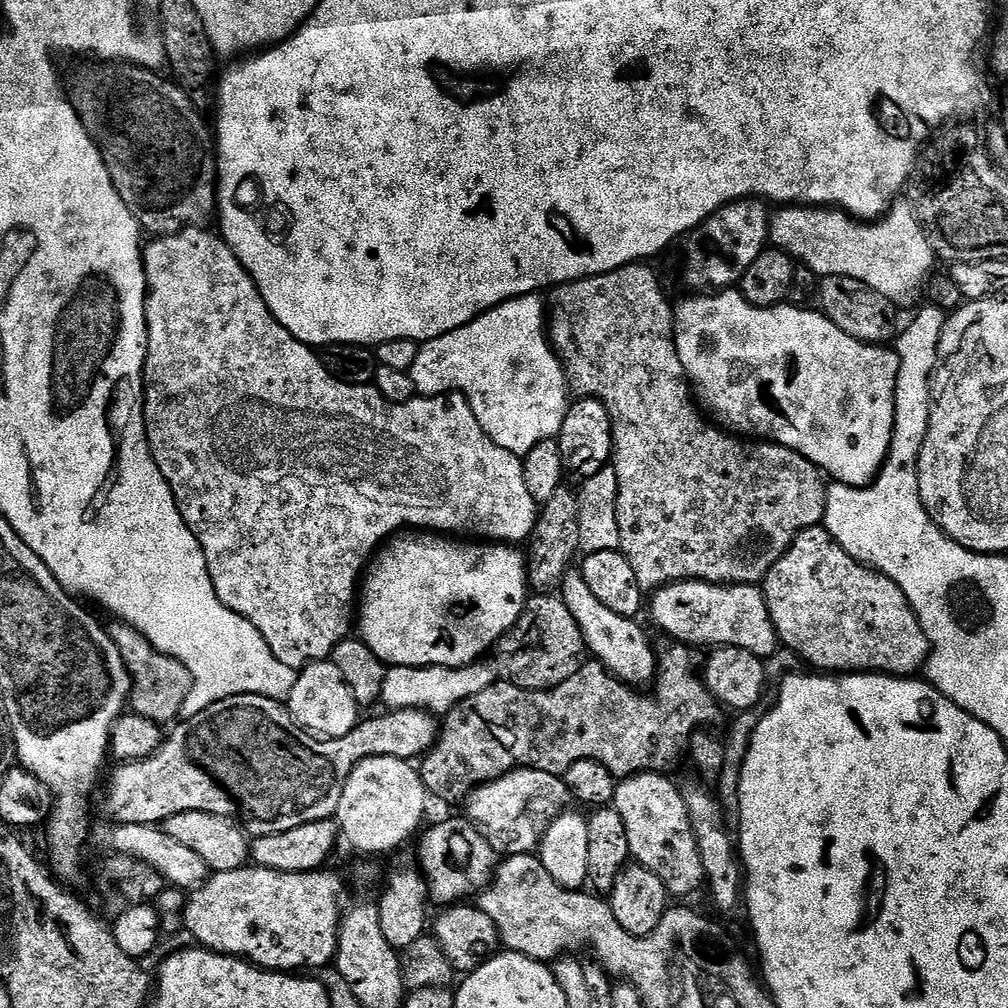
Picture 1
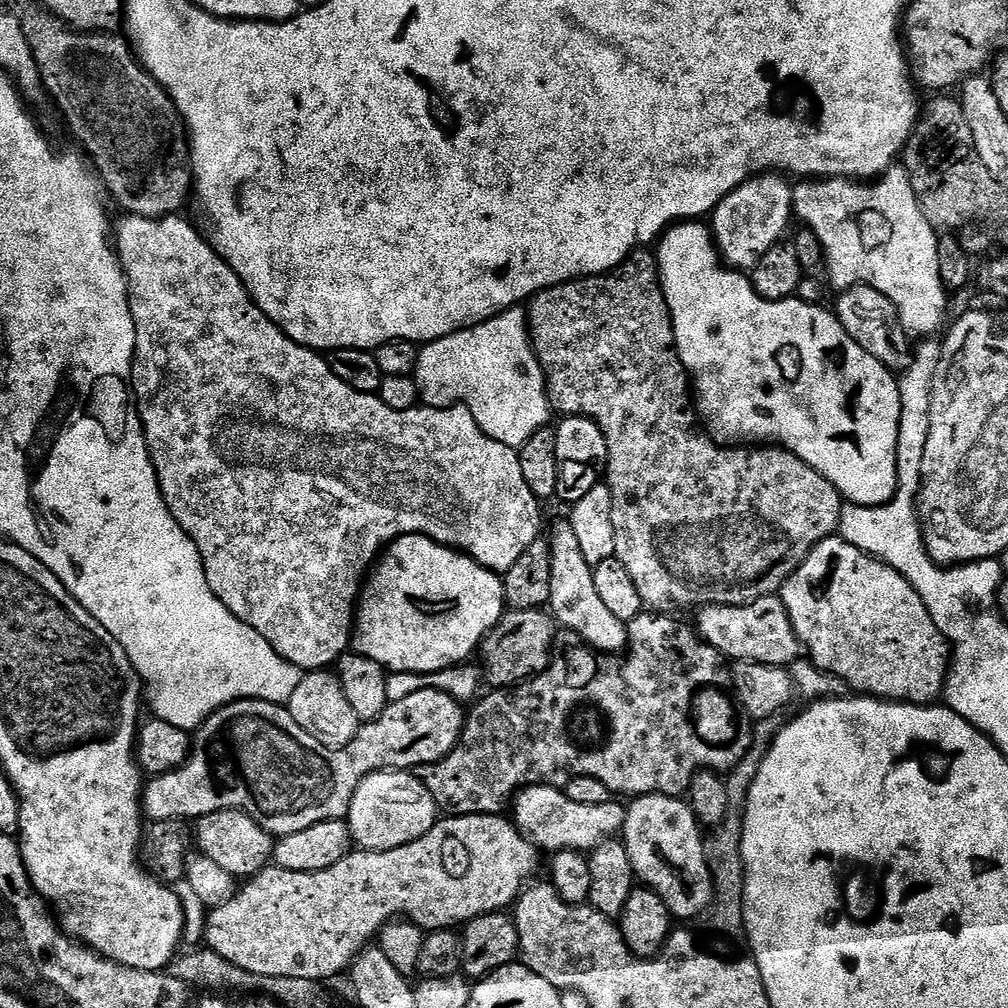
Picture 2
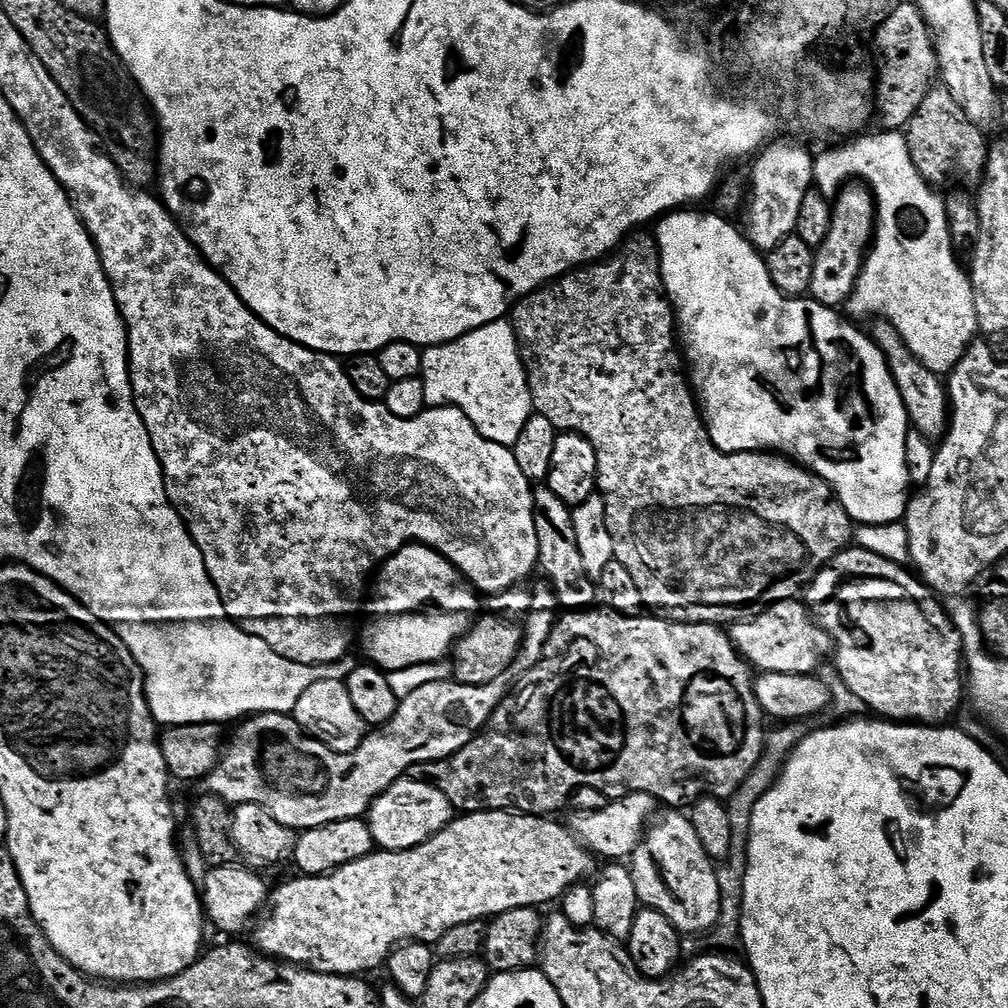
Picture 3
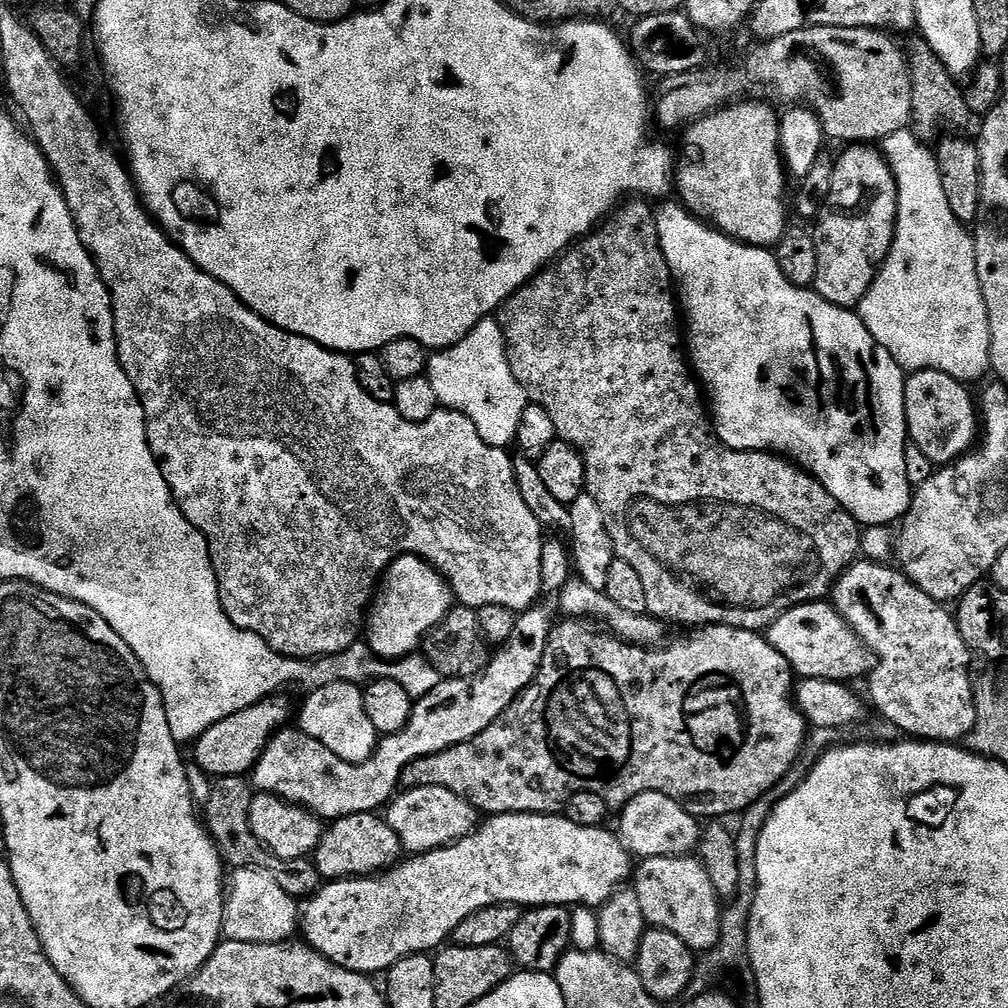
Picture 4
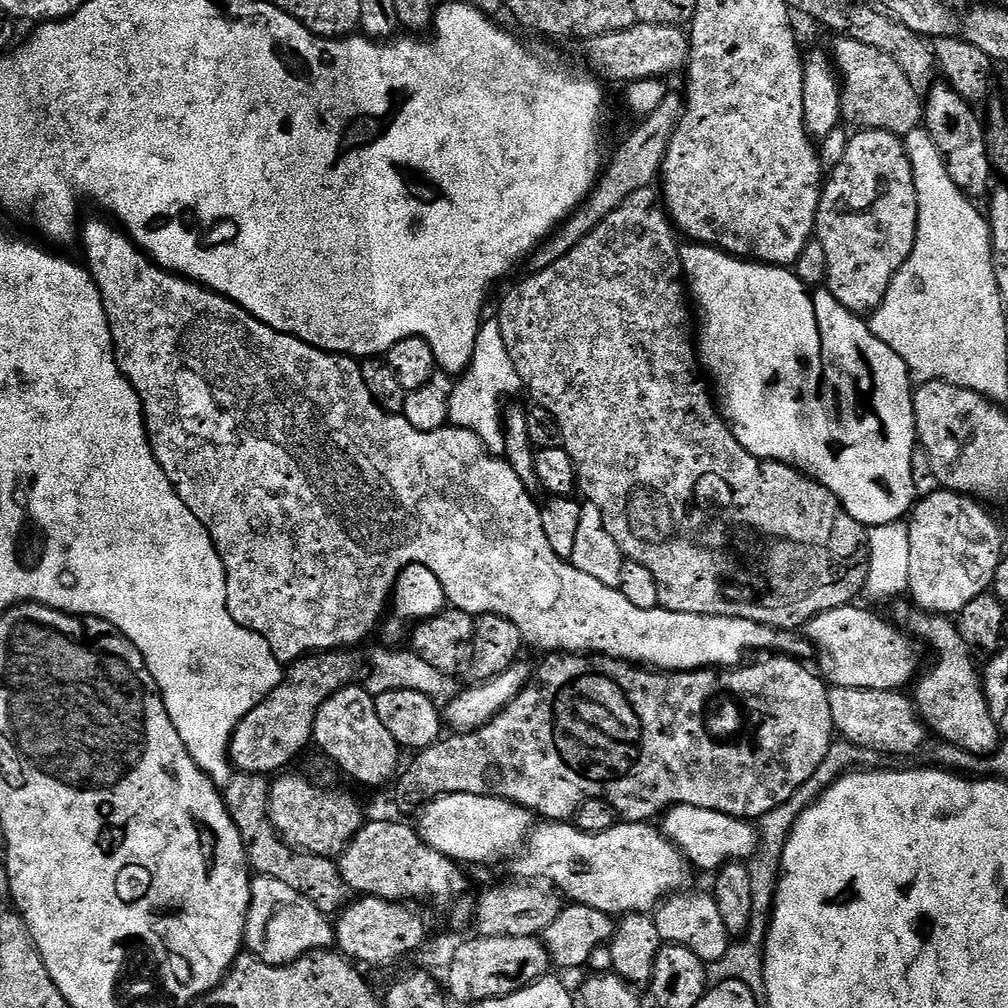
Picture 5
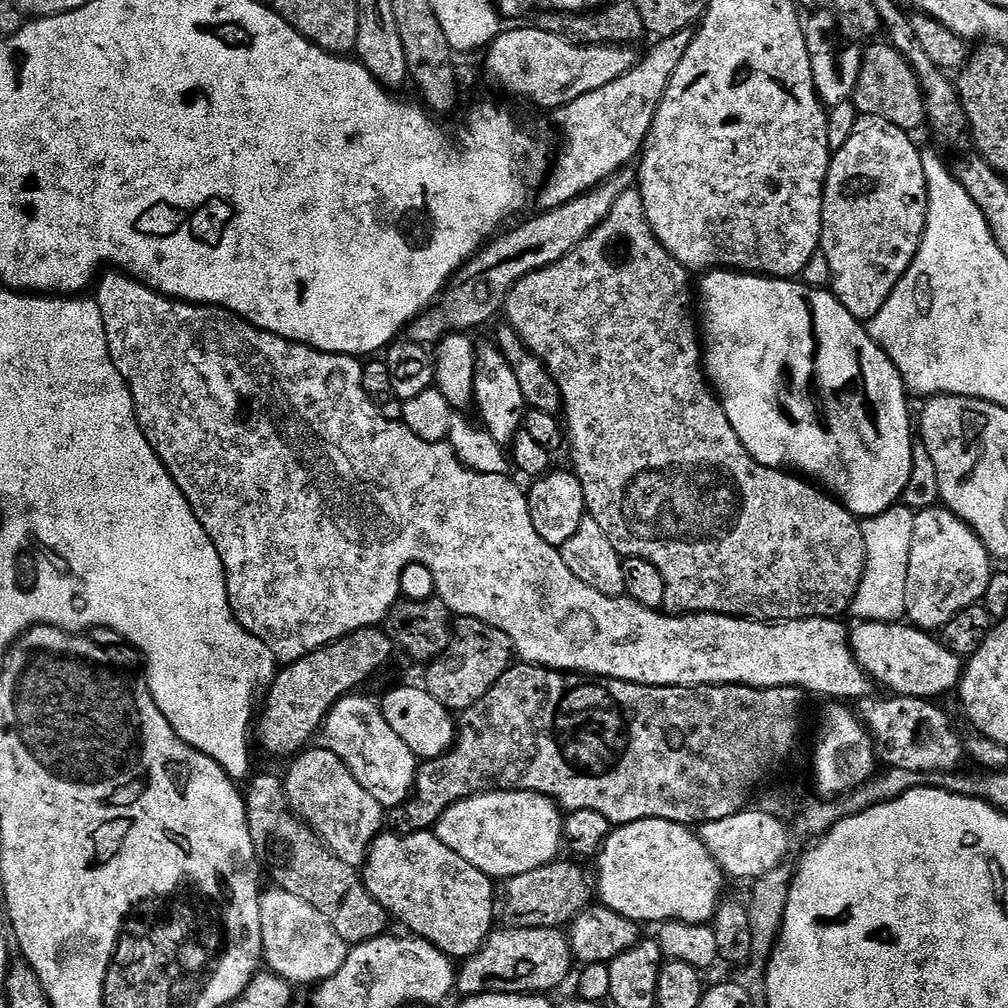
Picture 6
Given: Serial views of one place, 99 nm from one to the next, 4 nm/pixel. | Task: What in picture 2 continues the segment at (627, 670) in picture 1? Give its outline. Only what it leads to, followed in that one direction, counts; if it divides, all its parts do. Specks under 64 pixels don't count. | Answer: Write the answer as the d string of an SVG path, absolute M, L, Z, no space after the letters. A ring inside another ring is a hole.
M571 519L556 520L552 524L552 536L547 537L550 546L550 598L547 607L561 629L569 628L581 636L589 649L600 654L620 654L628 647L628 626L625 621L614 618L614 613L602 602L594 587L593 565L586 562L574 535Z

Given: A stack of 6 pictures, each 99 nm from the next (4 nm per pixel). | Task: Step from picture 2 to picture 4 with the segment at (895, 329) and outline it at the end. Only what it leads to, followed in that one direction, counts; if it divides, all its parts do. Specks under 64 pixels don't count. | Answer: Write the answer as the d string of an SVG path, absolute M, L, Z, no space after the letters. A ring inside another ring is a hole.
M922 370L911 373L904 381L904 409L908 423L908 439L934 466L949 466L961 456L968 455L978 440L978 404L968 393L969 385L963 380L950 378L936 370Z

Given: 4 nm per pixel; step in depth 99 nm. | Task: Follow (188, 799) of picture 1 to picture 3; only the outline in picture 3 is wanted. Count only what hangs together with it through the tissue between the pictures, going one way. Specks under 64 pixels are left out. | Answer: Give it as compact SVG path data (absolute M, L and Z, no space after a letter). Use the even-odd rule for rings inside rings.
M502 675L494 682L486 682L482 686L458 684L455 679L430 682L430 686L422 686L419 690L414 690L414 694L403 697L394 718L369 731L362 746L358 746L358 750L350 754L338 754L309 736L291 714L261 712L249 715L235 725L236 733L229 740L227 737L220 753L220 763L206 777L207 791L213 796L219 796L229 806L261 804L274 818L274 822L282 822L282 826L293 830L367 817L372 803L383 792L390 790L390 786L399 782L415 764L444 760L462 750L462 746L466 746L478 733L484 731L494 710L510 691L508 679L507 675Z

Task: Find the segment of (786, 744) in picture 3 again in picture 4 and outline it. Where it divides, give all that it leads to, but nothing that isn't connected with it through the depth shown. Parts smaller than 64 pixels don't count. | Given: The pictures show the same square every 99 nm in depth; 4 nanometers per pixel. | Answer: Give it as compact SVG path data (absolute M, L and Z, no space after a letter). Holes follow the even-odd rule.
M795 771L785 774L778 783L771 788L758 802L754 802L739 817L740 832L735 833L737 852L738 852L738 871L741 875L740 885L737 888L737 894L731 900L727 901L726 907L720 914L720 937L714 947L709 952L703 953L696 961L696 974L694 984L697 989L704 990L709 987L708 984L715 978L716 972L723 968L729 968L736 972L739 968L747 969L748 962L748 919L752 913L752 900L756 897L756 847L760 832L772 813L773 807L782 798L786 798L790 789L797 783L798 776Z

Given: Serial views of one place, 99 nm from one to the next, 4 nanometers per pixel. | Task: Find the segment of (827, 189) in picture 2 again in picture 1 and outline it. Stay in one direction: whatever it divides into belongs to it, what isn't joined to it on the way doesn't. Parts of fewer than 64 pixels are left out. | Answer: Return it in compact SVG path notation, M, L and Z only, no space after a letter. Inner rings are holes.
M907 202L893 204L883 217L875 222L857 220L855 216L849 216L846 212L832 208L780 206L771 213L768 222L768 239L771 247L781 248L803 267L805 264L816 278L826 276L858 278L858 282L866 282L870 290L878 290L878 294L882 294L896 306L906 303L919 288L921 291L933 271L931 270L932 260L934 261L932 247L924 237L924 230L916 220L912 205Z

